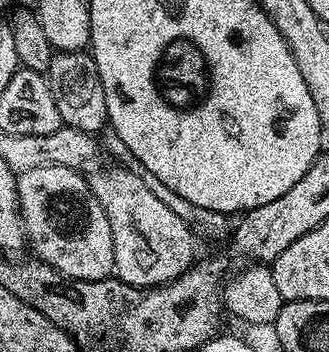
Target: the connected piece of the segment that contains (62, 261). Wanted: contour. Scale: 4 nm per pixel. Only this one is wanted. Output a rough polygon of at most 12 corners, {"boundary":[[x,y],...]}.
{"boundary":[[17,176],[33,254],[67,279],[114,275],[112,225],[87,176]]}

